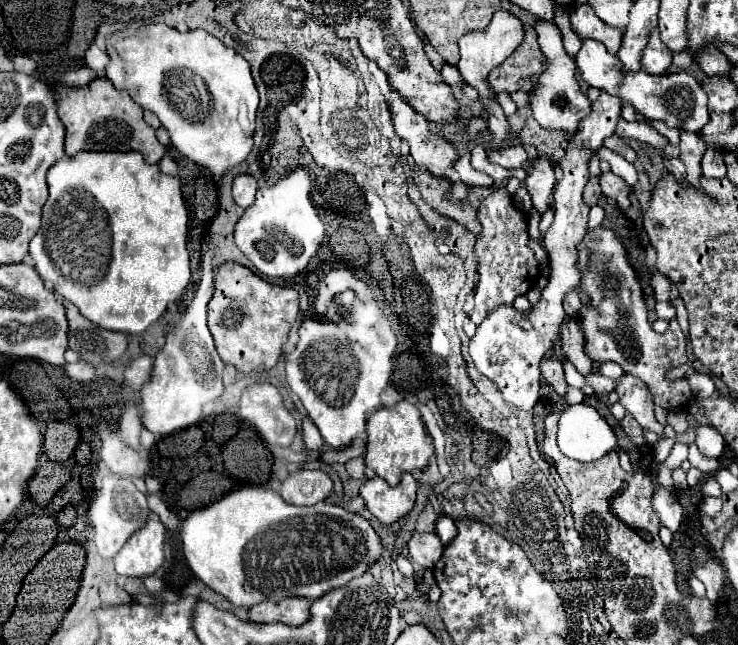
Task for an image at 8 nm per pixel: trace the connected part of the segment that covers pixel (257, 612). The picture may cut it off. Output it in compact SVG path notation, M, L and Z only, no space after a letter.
M285 598L281 602L261 602L249 608L249 622L269 624L269 622L283 622L289 626L299 626L309 616L309 600Z

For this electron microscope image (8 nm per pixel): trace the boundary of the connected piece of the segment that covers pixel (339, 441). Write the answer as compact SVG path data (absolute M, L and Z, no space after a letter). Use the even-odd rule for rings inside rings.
M333 270L325 274L319 284L329 290L331 286L343 286L343 292L355 292L355 300L351 310L347 310L345 318L339 322L301 322L297 330L299 342L285 358L287 384L299 396L309 418L319 428L325 444L343 448L365 432L367 414L381 406L379 394L389 384L391 358L397 338L391 332L387 318L381 314L381 308L373 300L369 286L363 280L357 280L349 270ZM301 348L305 348L305 352L301 352ZM379 358L381 368L377 368Z

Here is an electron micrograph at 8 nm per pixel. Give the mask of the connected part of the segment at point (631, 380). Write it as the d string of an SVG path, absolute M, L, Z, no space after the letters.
M625 374L621 376L615 390L619 394L619 402L627 408L629 414L633 414L633 418L642 427L660 437L664 436L664 426L655 418L653 396L643 380L637 380L637 376Z

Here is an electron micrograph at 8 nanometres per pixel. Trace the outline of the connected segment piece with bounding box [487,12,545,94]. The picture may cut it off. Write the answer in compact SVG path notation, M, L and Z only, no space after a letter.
M521 12L525 22L525 40L509 60L505 60L501 66L493 68L487 76L487 82L495 94L499 92L531 92L537 86L537 80L541 76L541 68L545 64L545 58L541 56L541 50L537 48L537 34L533 32L531 22L535 22L535 16L529 16L529 12Z

